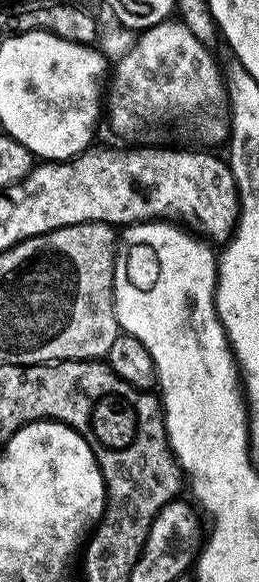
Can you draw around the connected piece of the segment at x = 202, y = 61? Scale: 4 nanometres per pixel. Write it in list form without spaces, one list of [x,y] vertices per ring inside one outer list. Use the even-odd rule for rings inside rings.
[[[179,20],[159,22],[158,24],[154,24],[149,30],[139,31],[135,35],[132,47],[122,57],[115,59],[114,69],[111,71],[110,81],[106,86],[106,122],[109,122],[120,134],[136,134],[139,130],[144,130],[147,126],[154,125],[155,122],[166,121],[167,118],[185,118],[188,121],[189,128],[192,129],[193,136],[200,141],[197,143],[203,144],[208,148],[216,148],[212,146],[218,145],[220,141],[223,143],[229,137],[229,115],[226,113],[223,105],[222,107],[219,106],[219,102],[224,102],[226,98],[224,75],[218,62],[216,64],[215,60],[212,59],[212,53],[213,51],[209,47],[201,44],[198,36],[194,36],[194,32],[190,32],[190,28],[186,23]]]

